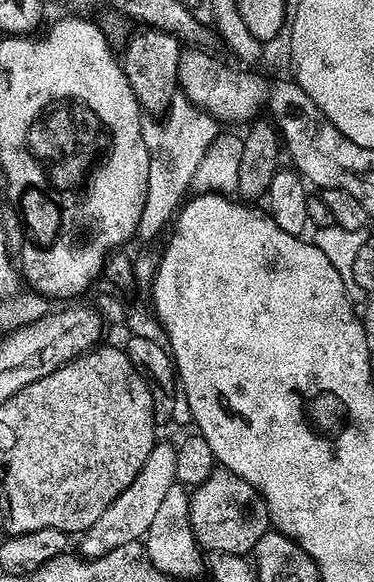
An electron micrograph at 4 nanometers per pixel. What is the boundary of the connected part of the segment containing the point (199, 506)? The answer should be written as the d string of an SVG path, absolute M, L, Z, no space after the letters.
M217 468L207 476L189 495L190 524L199 547L212 552L221 550L224 554L248 555L259 544L259 536L271 529L269 509L263 496L247 480L235 476L230 470Z

